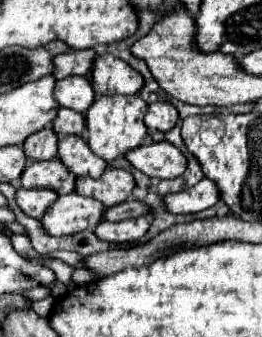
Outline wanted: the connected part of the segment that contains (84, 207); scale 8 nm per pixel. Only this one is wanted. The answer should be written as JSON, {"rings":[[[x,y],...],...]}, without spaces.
{"rings":[[[70,192],[66,196],[58,196],[48,206],[40,218],[40,224],[50,236],[68,236],[96,226],[102,218],[102,212],[104,206],[98,204],[98,200]]]}

